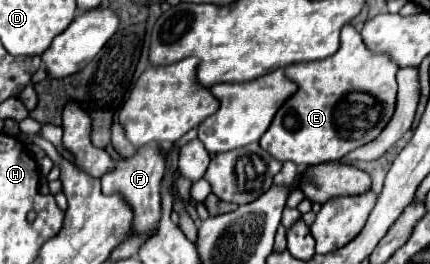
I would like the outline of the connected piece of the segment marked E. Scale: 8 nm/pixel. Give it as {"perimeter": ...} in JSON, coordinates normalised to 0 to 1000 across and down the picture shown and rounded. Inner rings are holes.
{"perimeter":[[[819,91],[795,114],[795,174],[777,212],[744,235],[693,235],[660,273],[693,318],[693,348],[642,424],[623,500],[605,523],[605,553],[647,614],[684,614],[702,636],[781,614],[823,561],[865,538],[916,432],[926,250],[898,197],[860,197]],[[795,379],[800,470],[786,432]]]}

